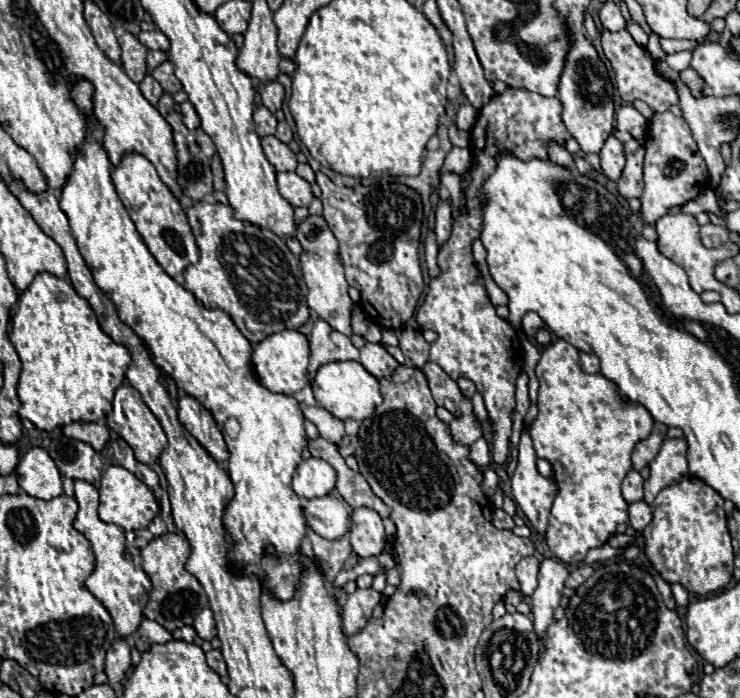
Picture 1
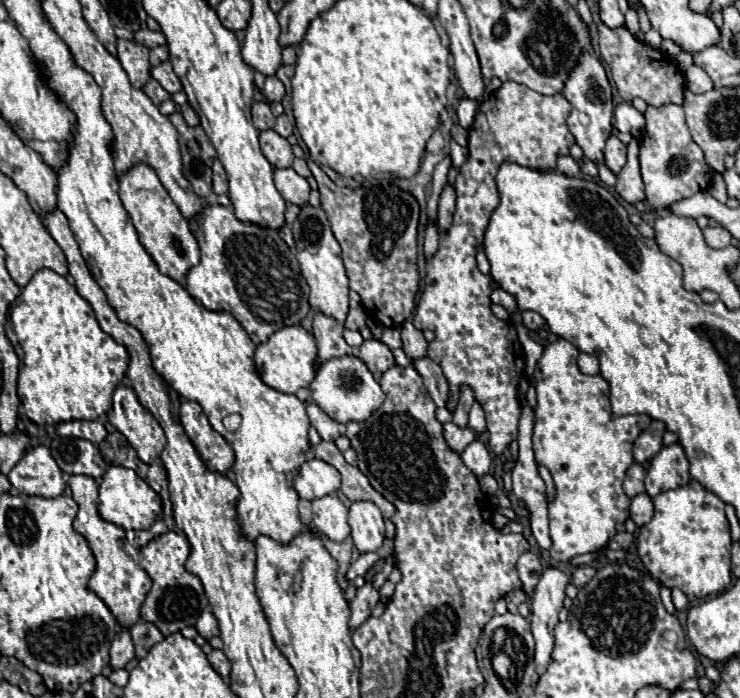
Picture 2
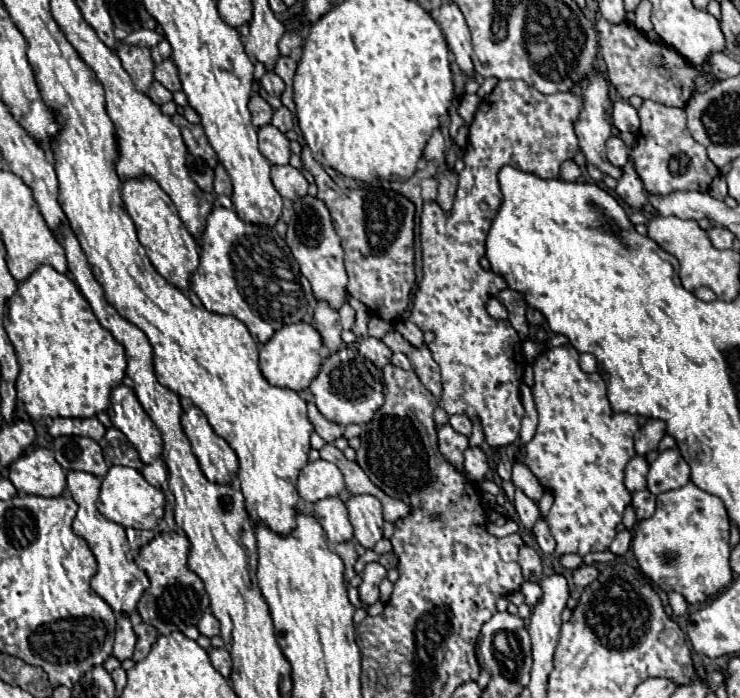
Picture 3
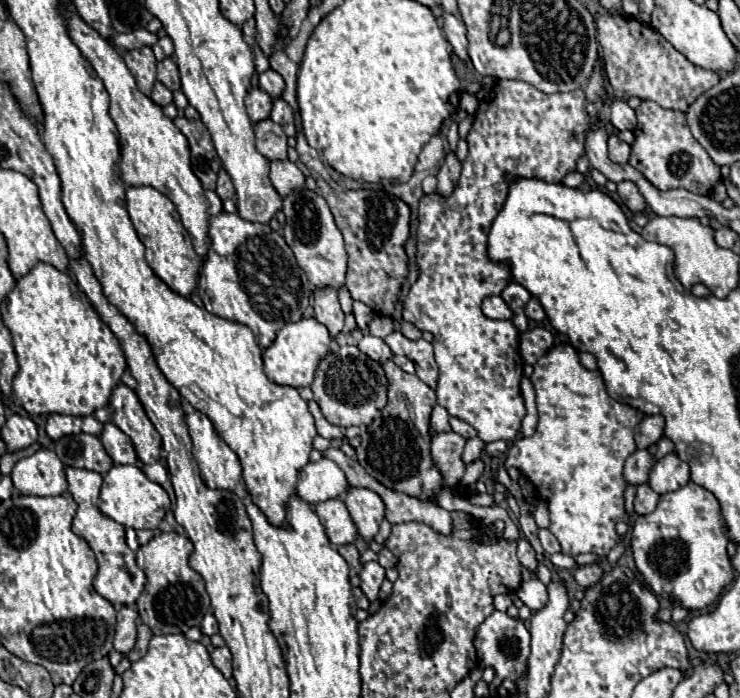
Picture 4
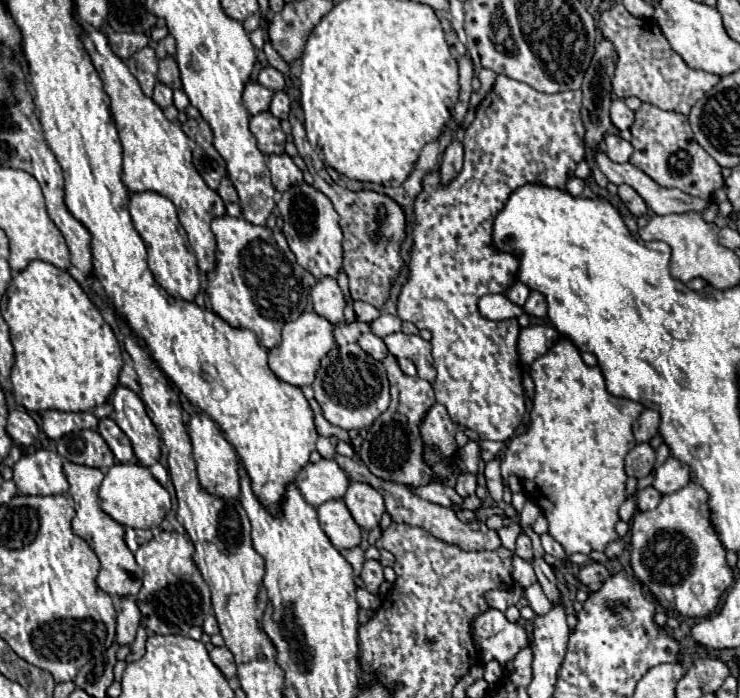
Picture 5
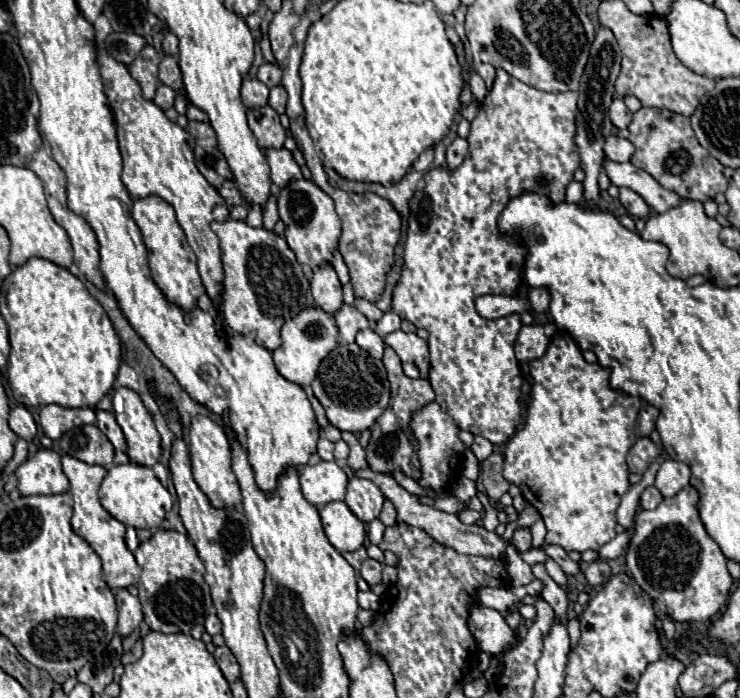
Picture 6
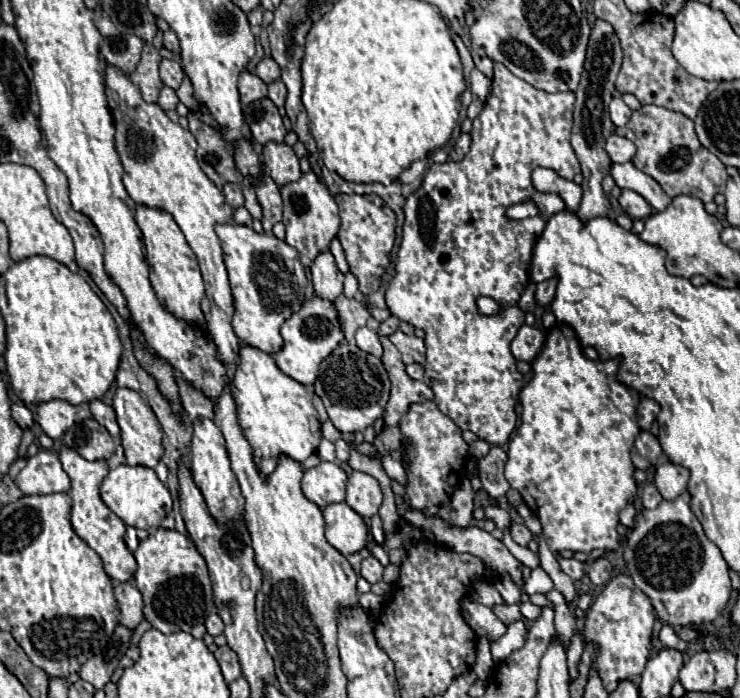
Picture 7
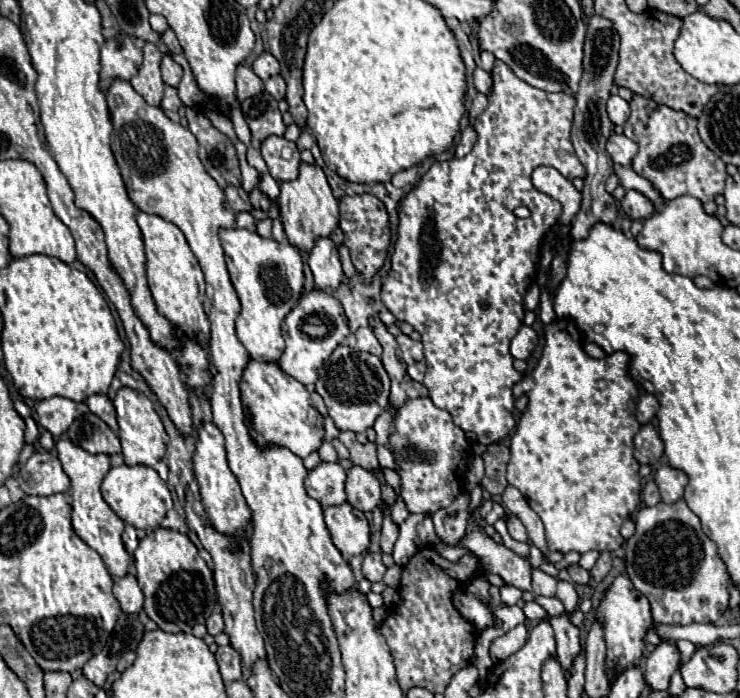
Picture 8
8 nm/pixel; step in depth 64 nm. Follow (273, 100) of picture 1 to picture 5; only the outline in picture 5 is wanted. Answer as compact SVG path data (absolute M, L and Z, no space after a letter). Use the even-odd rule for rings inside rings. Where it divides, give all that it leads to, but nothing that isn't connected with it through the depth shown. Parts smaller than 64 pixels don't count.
M266 66L266 68L260 70L258 82L260 82L262 86L266 86L268 90L272 90L272 92L286 88L286 78L284 78L284 74L278 72L278 70L272 68L272 66Z

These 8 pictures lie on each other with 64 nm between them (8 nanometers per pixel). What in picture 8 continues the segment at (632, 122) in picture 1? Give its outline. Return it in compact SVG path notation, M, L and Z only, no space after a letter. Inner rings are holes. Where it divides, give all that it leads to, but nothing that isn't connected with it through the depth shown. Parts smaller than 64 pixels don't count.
M614 94L614 96L610 96L608 98L608 116L610 116L610 120L614 122L614 124L624 124L626 120L628 120L628 116L630 116L630 106L628 106L628 102L624 100L624 98L620 98L618 94Z

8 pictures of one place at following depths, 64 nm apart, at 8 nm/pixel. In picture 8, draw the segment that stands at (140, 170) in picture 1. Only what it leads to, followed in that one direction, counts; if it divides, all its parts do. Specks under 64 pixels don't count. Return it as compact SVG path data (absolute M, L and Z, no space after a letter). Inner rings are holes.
M138 212L136 222L142 230L144 252L146 252L146 274L148 288L154 298L158 312L174 326L174 336L180 346L176 348L176 360L186 376L186 384L200 396L206 392L212 376L208 372L208 348L210 348L210 320L202 308L204 302L204 274L196 256L192 254L184 234L178 226L166 222L160 216Z

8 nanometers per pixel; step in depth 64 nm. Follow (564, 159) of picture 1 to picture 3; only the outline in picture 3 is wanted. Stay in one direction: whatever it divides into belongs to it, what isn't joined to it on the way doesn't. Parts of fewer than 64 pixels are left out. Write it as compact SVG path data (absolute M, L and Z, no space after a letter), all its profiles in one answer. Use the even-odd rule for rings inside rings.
M568 160L568 162L562 164L562 174L560 174L562 180L566 180L566 182L576 182L580 176L582 176L582 170L576 166L574 160Z

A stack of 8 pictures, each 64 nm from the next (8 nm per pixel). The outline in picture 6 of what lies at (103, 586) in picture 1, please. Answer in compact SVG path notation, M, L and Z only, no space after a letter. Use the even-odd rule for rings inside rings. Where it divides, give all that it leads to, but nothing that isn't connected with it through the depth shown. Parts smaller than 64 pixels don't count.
M64 454L62 456L62 470L70 480L70 494L74 498L74 514L72 514L72 528L74 532L84 538L94 552L100 556L102 560L102 572L104 572L104 580L110 588L130 588L138 584L140 578L140 566L134 560L134 554L128 550L126 542L124 542L124 524L118 522L114 516L110 516L100 500L98 500L98 488L100 482L106 476L106 468L98 466L98 464L84 464L82 460Z

